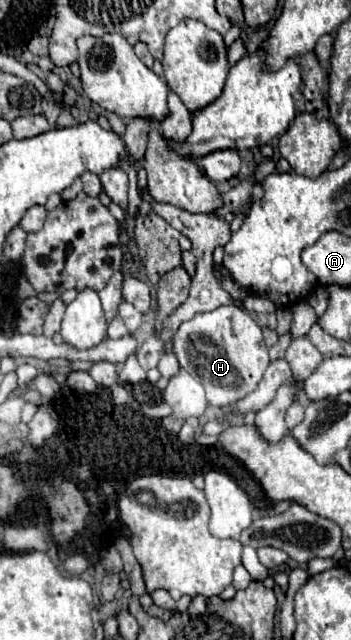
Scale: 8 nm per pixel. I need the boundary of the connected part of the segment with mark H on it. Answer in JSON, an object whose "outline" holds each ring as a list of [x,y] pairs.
{"outline":[[[235,304],[201,312],[183,322],[173,338],[173,350],[181,368],[203,384],[211,408],[231,406],[255,392],[269,366],[269,348],[261,328],[247,310]]]}

